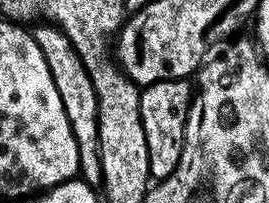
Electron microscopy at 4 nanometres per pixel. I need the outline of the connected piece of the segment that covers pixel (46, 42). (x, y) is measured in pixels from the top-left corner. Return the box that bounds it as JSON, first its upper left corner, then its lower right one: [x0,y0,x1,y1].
[32,22,102,185]

